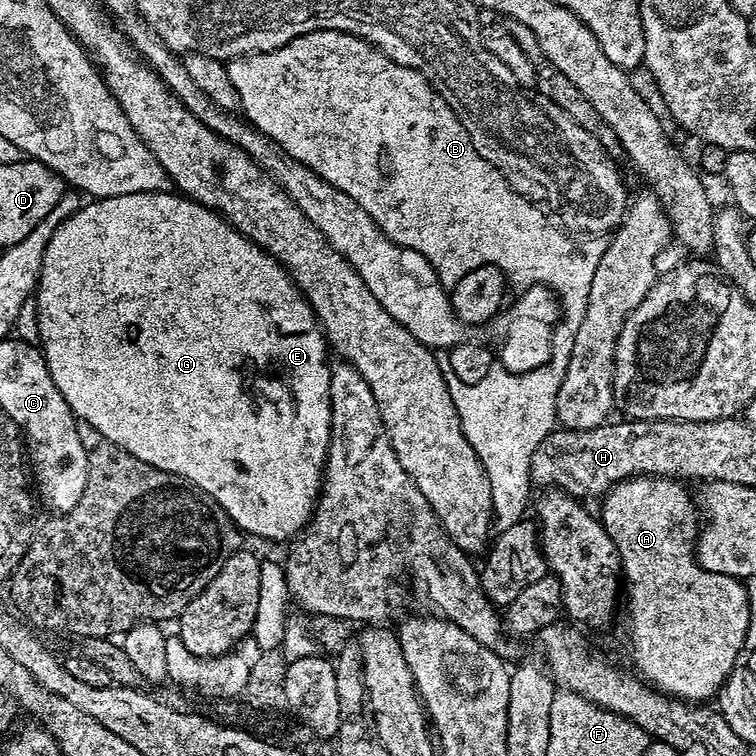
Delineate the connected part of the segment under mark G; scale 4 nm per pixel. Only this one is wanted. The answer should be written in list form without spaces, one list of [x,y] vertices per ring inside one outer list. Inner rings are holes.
[[[159,191],[93,199],[54,230],[45,248],[40,275],[35,281],[35,284],[37,283],[36,328],[40,331],[39,347],[43,351],[49,372],[58,390],[62,392],[72,408],[73,415],[81,421],[84,419],[91,431],[107,434],[110,445],[118,446],[117,449],[129,452],[134,458],[172,468],[170,474],[180,474],[182,478],[190,478],[190,482],[196,482],[201,490],[212,495],[228,512],[232,523],[245,533],[253,532],[254,535],[265,536],[268,540],[286,539],[287,541],[295,537],[311,517],[318,493],[322,488],[322,477],[317,474],[316,468],[312,468],[312,464],[308,464],[308,468],[304,468],[304,464],[296,468],[296,460],[292,460],[292,456],[296,456],[296,452],[292,452],[296,444],[288,444],[288,432],[292,432],[290,409],[280,398],[278,384],[256,377],[249,370],[248,362],[262,358],[260,344],[268,344],[268,336],[276,320],[285,318],[317,320],[316,315],[312,312],[232,312],[234,307],[232,300],[238,298],[232,289],[234,282],[230,270],[232,263],[229,262],[225,251],[248,249],[248,239],[236,231],[219,211],[206,207],[199,200],[177,194],[175,191],[172,191],[173,193]],[[284,452],[288,452],[288,460],[292,460],[292,464],[284,464],[284,460],[276,460],[276,456],[284,456]]]

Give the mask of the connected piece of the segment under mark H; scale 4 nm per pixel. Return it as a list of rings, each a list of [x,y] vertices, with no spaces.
[[[636,419],[633,424],[605,422],[581,432],[553,430],[530,458],[529,481],[535,487],[559,490],[573,498],[600,498],[622,480],[637,474],[660,474],[663,468],[669,477],[684,482],[700,480],[696,472],[704,472],[704,468],[696,468],[700,464],[696,460],[696,436],[700,436],[696,421]]]

